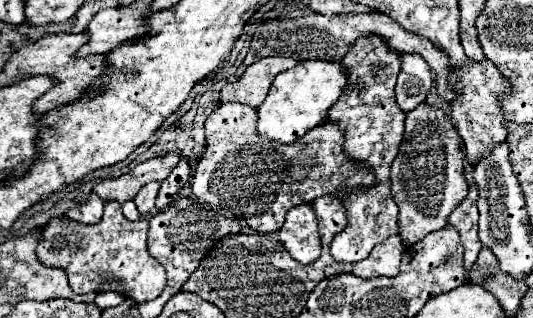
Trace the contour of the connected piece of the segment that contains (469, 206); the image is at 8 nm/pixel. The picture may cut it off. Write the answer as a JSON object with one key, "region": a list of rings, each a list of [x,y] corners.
{"region":[[[471,184],[465,204],[459,204],[449,216],[449,224],[453,224],[459,230],[463,246],[465,246],[465,270],[467,272],[471,270],[471,266],[477,260],[477,254],[483,246],[477,236],[477,220],[479,220],[477,204],[475,204],[477,196],[479,196],[479,188],[475,184]]]}

